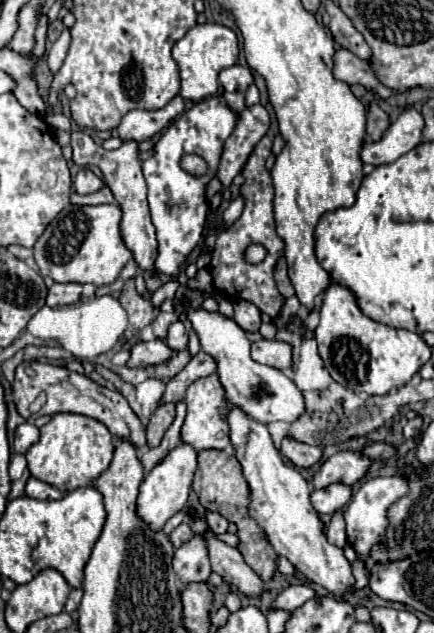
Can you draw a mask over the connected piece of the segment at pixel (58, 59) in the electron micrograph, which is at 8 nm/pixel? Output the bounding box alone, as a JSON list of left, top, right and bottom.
[48,28,70,72]

